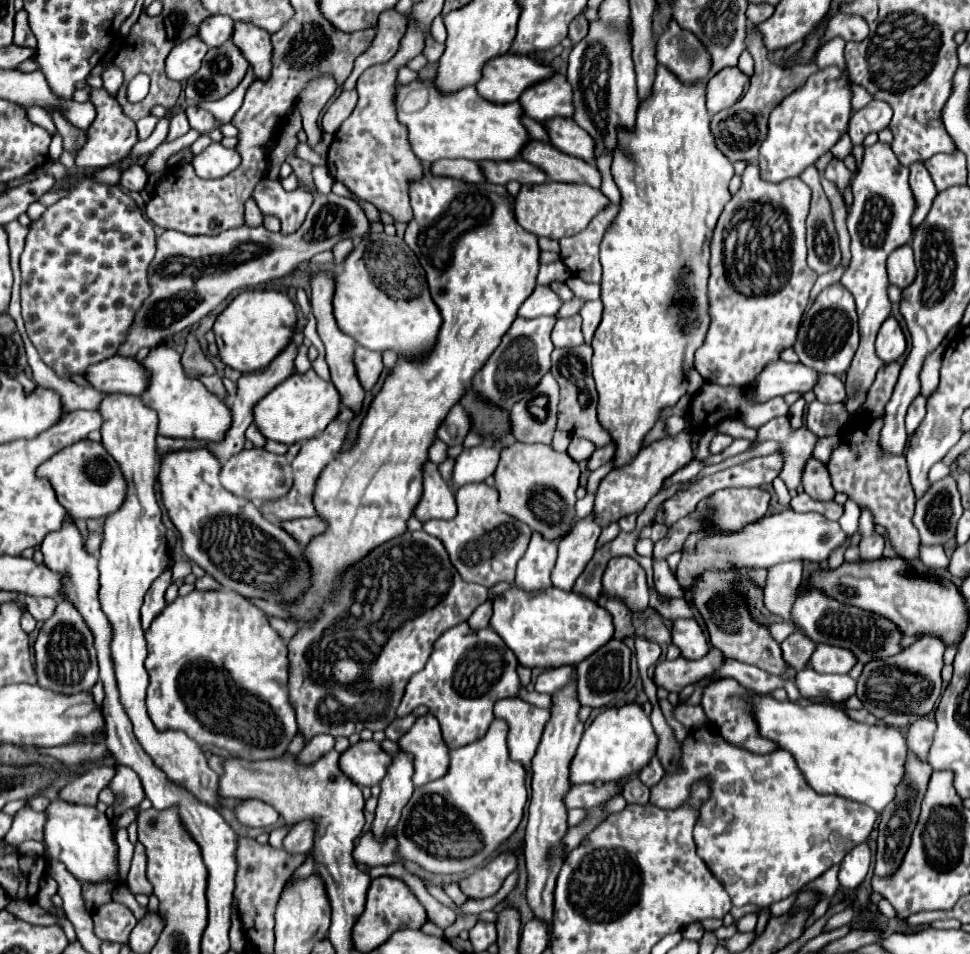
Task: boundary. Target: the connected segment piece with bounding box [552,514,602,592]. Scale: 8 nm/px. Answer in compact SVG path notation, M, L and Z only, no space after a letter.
M590 514L558 542L558 558L552 568L552 586L572 592L576 578L584 572L586 564L594 556L600 532L600 526L592 520Z

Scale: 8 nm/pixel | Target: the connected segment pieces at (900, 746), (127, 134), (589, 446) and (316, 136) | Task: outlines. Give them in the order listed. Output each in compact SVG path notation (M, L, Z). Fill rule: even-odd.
M754 696L754 718L760 734L792 752L808 784L820 794L836 794L862 802L878 814L894 800L896 788L904 778L908 744L898 728L886 724L862 724L848 718L842 710L828 704L798 706L776 702L770 696Z
M92 90L90 102L96 106L96 120L90 124L90 128L84 130L84 134L88 136L88 144L84 144L84 148L78 152L76 166L80 166L80 168L106 168L106 166L118 164L128 156L132 146L138 142L136 124L132 118L128 118L122 112L116 98L112 98L104 90Z
M578 436L572 438L572 442L570 442L570 446L568 446L568 454L570 454L570 458L576 460L576 462L588 460L594 450L596 450L596 446L594 446L590 440L578 438Z
M328 76L318 78L314 84L306 86L304 94L300 94L298 98L298 110L302 114L302 124L304 124L304 132L308 134L308 146L316 146L320 142L320 128L318 128L318 116L324 110L326 102L334 96L336 92L336 82Z

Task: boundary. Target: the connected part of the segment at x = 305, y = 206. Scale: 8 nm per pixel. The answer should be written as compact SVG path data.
M262 180L254 190L254 200L264 214L278 216L284 232L296 232L304 222L314 196L302 188L286 192L278 180Z

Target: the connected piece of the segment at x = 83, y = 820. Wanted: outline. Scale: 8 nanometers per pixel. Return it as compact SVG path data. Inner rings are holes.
M52 800L44 810L46 824L44 824L44 844L46 854L52 860L62 862L78 880L86 882L102 882L114 878L118 872L118 848L110 832L110 820L106 814L98 812L94 806L84 804L68 804L64 800Z

